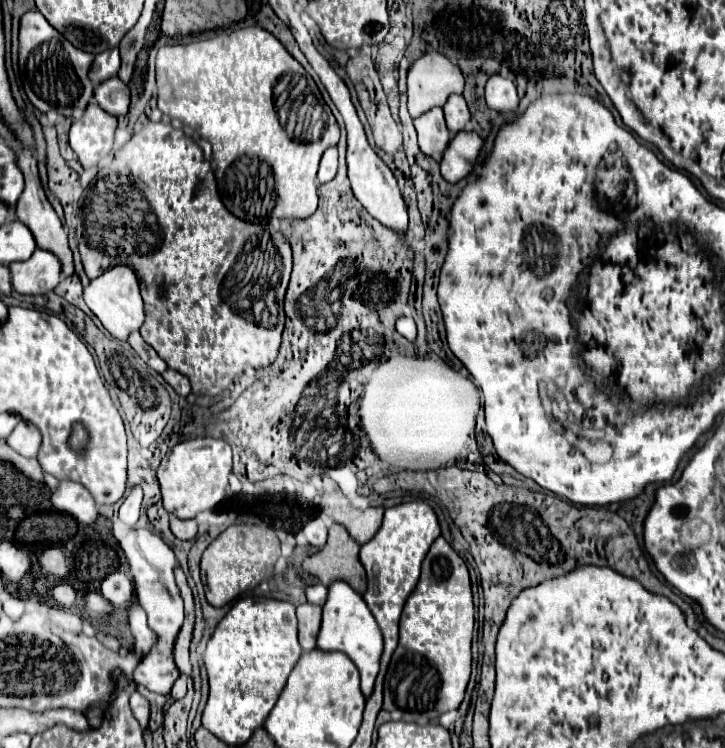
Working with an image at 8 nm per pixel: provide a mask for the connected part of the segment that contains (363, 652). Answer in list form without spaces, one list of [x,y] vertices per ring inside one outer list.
[[[332,582],[328,588],[328,602],[324,604],[324,616],[322,616],[322,628],[320,636],[316,640],[318,650],[340,650],[352,658],[352,662],[360,670],[360,680],[362,680],[362,694],[364,698],[372,696],[374,690],[374,680],[380,670],[380,656],[384,650],[384,640],[382,632],[368,610],[364,598],[354,592],[346,582]]]

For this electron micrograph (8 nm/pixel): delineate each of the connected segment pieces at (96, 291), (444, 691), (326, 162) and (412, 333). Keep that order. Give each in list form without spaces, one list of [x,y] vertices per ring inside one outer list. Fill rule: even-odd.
[[[116,266],[104,272],[100,278],[92,280],[84,288],[84,300],[88,308],[98,316],[98,320],[104,324],[104,328],[118,340],[128,340],[128,336],[134,330],[140,330],[144,322],[144,302],[140,296],[140,284],[136,274],[128,266]]]
[[[440,536],[422,562],[418,586],[400,618],[400,642],[384,682],[384,710],[400,710],[404,722],[436,724],[438,716],[462,704],[472,674],[474,604],[464,560]]]
[[[328,148],[328,152],[324,152],[324,156],[322,156],[322,164],[317,173],[318,181],[323,184],[332,180],[336,176],[336,166],[338,166],[336,148]]]
[[[408,316],[398,318],[398,322],[396,322],[396,330],[398,330],[404,338],[414,340],[414,338],[416,338],[416,322],[414,322],[414,318],[408,318]]]

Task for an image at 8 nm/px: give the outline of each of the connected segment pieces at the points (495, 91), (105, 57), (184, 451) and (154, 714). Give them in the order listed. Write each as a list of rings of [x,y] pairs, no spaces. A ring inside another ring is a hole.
[[[494,74],[486,84],[486,104],[496,112],[514,112],[520,104],[514,82]]]
[[[110,48],[110,50],[100,52],[100,54],[94,58],[88,76],[90,76],[92,84],[98,86],[100,82],[104,82],[104,80],[116,76],[118,70],[120,70],[120,54],[118,54],[118,48]]]
[[[194,438],[176,444],[158,468],[158,482],[162,490],[164,508],[178,518],[194,518],[198,512],[218,506],[226,496],[228,476],[232,472],[232,450],[220,438]]]
[[[138,686],[138,692],[150,702],[150,722],[148,722],[148,728],[154,732],[154,730],[158,730],[160,724],[162,724],[164,702],[166,702],[166,698],[160,696],[160,694],[154,694],[154,692],[150,692],[150,690],[142,688],[142,686]]]

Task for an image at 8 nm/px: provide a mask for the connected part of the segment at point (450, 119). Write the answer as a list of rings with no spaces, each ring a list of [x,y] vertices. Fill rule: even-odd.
[[[450,96],[444,106],[444,116],[446,116],[448,130],[452,134],[458,134],[460,130],[464,130],[470,122],[470,112],[468,112],[466,100],[462,96]]]

